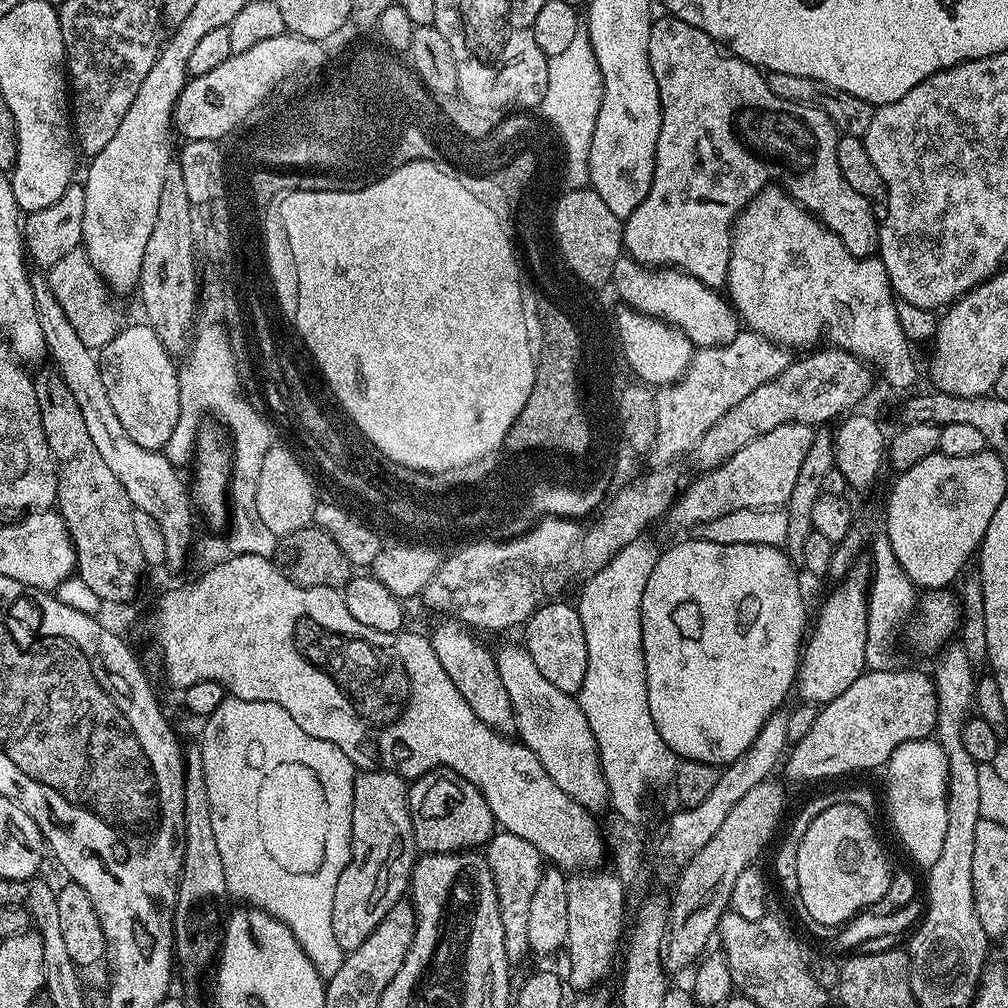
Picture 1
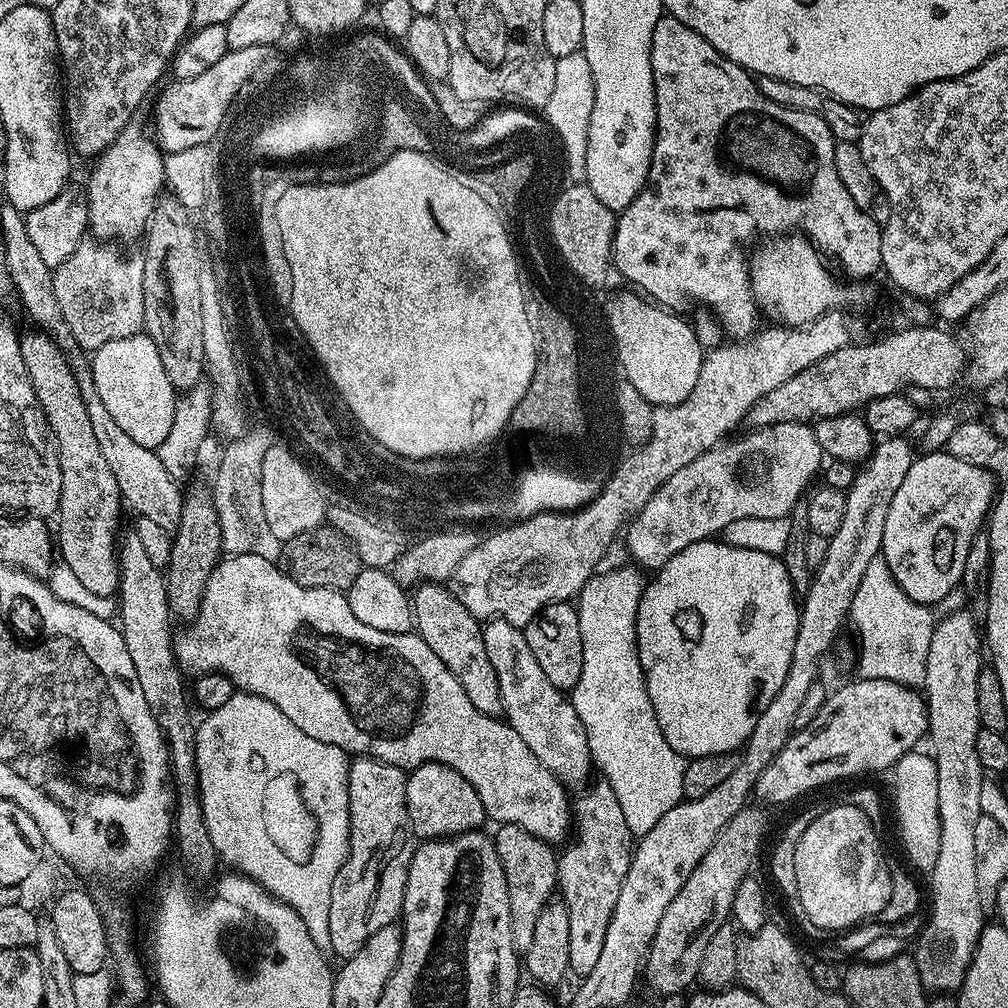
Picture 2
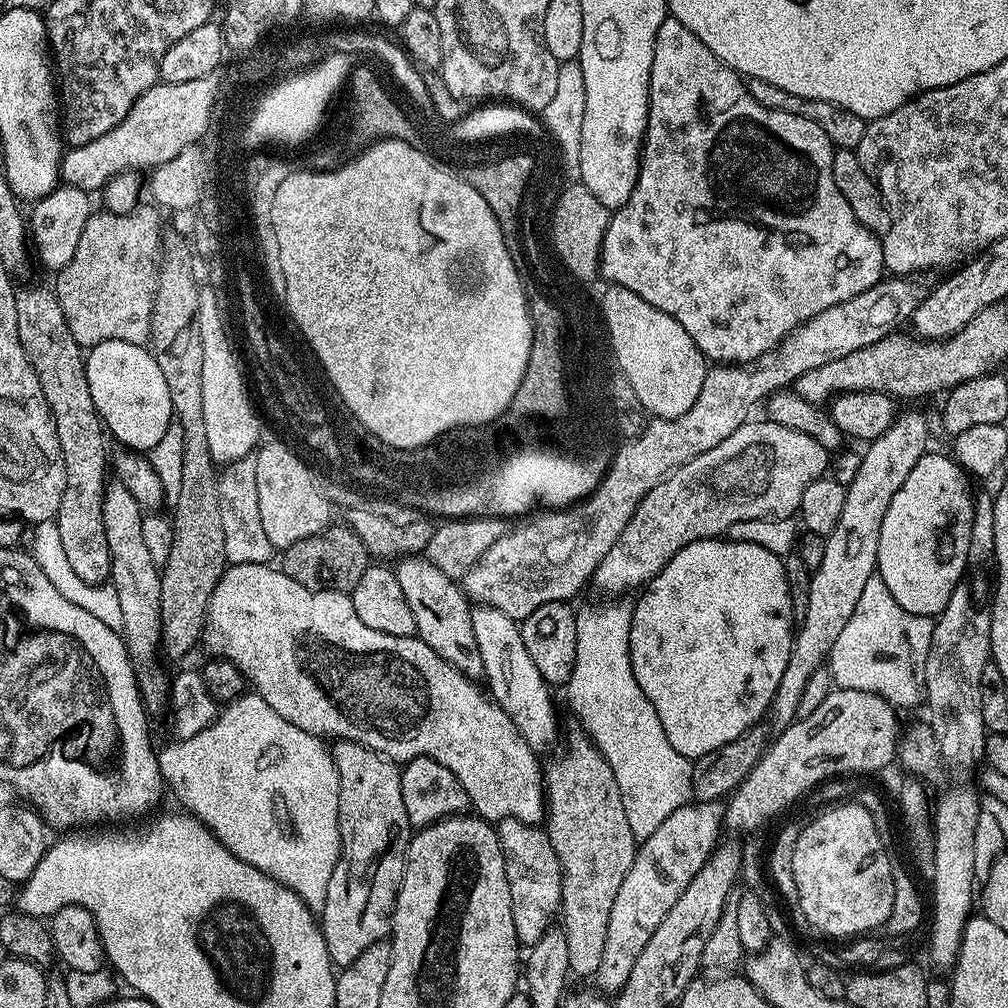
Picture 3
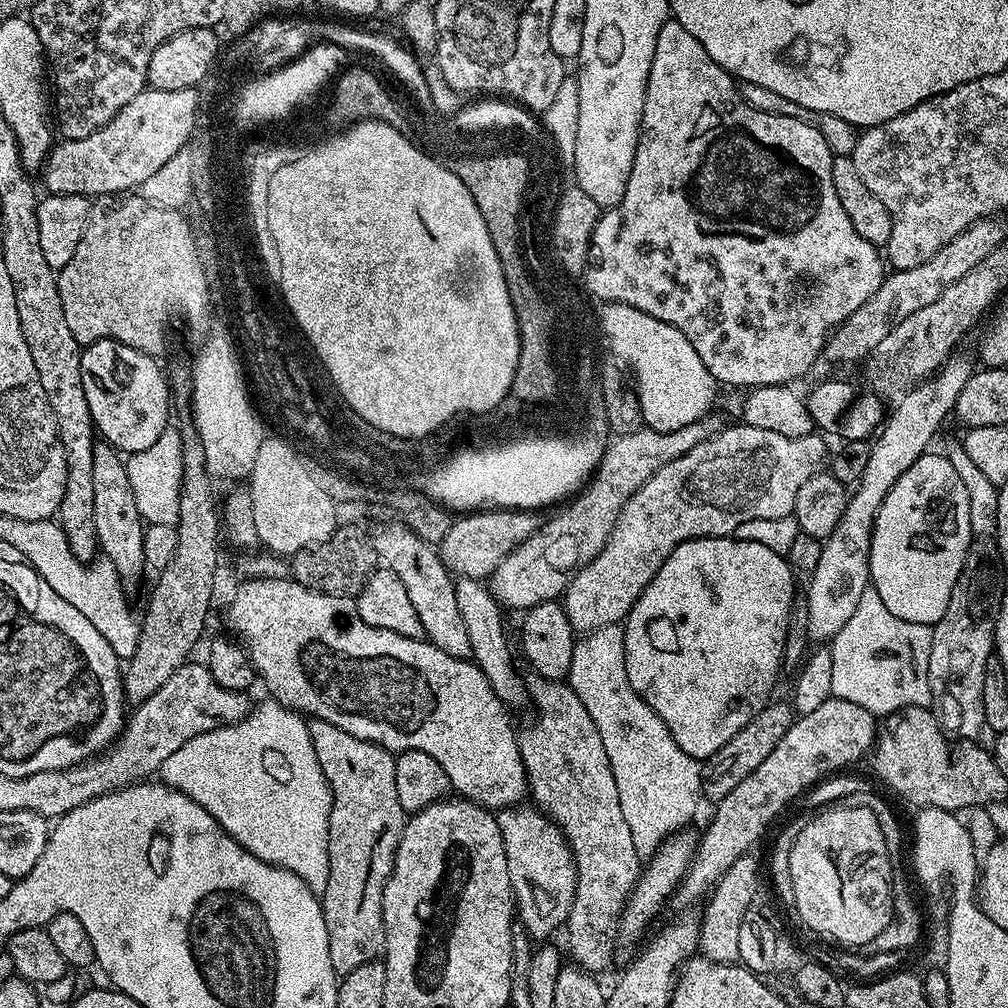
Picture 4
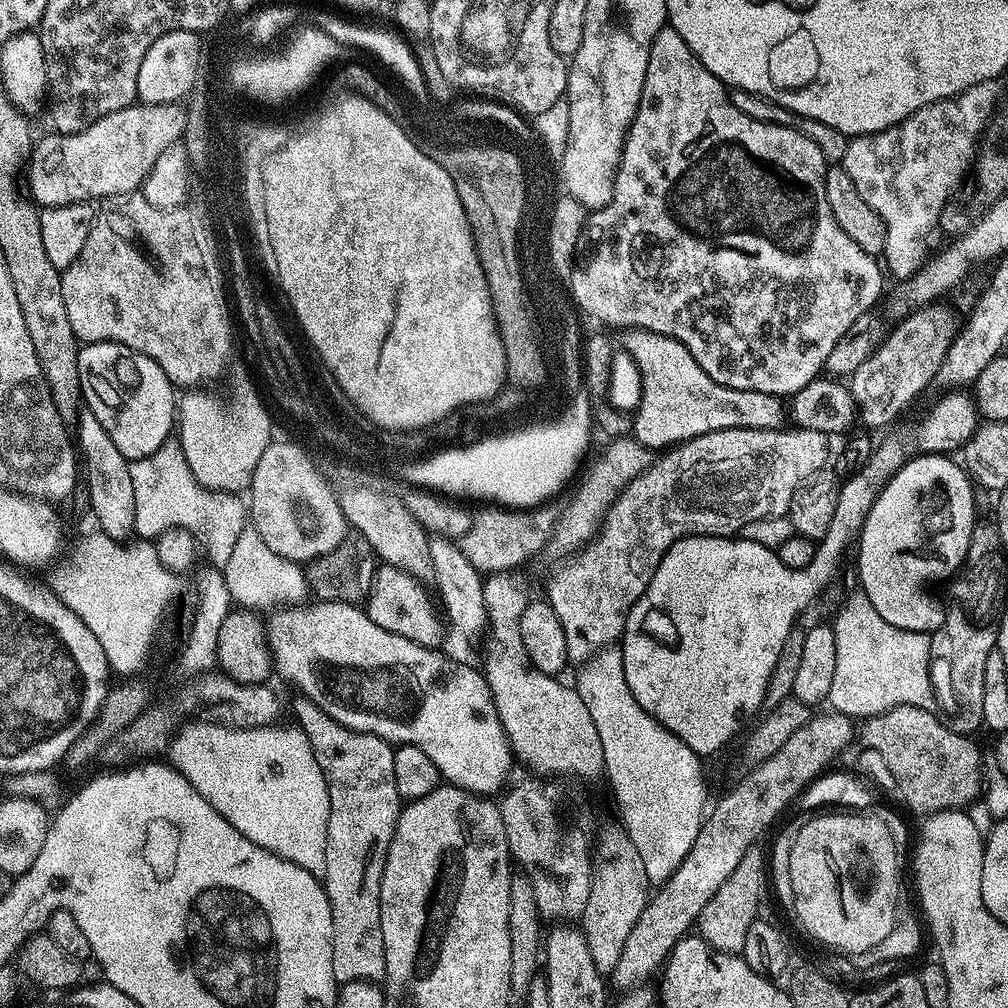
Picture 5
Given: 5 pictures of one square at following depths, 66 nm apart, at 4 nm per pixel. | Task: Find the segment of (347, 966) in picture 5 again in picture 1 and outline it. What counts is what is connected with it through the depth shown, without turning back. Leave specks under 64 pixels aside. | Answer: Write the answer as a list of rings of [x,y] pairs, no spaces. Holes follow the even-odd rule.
[[[364,770],[354,782],[354,806],[350,810],[350,855],[346,870],[340,872],[338,886],[332,888],[332,936],[338,938],[341,953],[358,950],[370,934],[390,914],[390,910],[405,895],[410,884],[412,865],[417,855],[412,829],[412,807],[408,804],[410,784],[393,772]]]

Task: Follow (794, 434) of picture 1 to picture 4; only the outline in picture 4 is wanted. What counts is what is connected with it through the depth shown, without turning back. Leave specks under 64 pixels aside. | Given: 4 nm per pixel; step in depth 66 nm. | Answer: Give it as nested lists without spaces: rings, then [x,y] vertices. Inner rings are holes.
[[[737,422],[733,428],[728,428],[725,432],[720,432],[716,437],[715,436],[716,433],[698,446],[694,446],[694,450],[682,454],[682,458],[674,458],[674,462],[662,466],[662,470],[655,472],[655,474],[628,499],[626,506],[620,511],[620,521],[614,526],[614,530],[610,534],[610,538],[602,551],[569,579],[568,587],[564,589],[562,603],[566,614],[570,618],[573,629],[575,629],[577,633],[587,634],[593,632],[595,628],[610,626],[611,624],[620,624],[621,621],[627,617],[628,611],[634,606],[636,599],[642,594],[642,590],[646,590],[646,586],[654,578],[654,574],[658,574],[662,562],[666,562],[666,558],[670,558],[670,554],[682,541],[697,540],[703,536],[732,536],[738,530],[738,526],[742,526],[742,522],[750,522],[754,518],[786,518],[787,516],[791,516],[794,510],[794,498],[798,498],[798,489],[806,483],[806,478],[810,478],[815,472],[821,471],[823,464],[820,463],[822,463],[823,460],[825,463],[826,460],[826,452],[824,456],[825,437],[820,434],[811,434],[800,438],[788,438],[785,435],[776,434],[771,430],[762,430],[756,426]]]

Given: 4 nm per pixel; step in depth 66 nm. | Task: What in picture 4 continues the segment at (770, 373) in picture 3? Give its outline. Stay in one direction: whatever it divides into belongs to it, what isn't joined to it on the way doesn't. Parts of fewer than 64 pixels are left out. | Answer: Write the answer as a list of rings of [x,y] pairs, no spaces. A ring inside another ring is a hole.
[[[982,218],[965,232],[946,242],[946,246],[942,246],[942,250],[938,250],[934,258],[913,268],[889,271],[878,290],[874,290],[874,294],[870,294],[870,298],[866,298],[866,302],[862,302],[862,306],[854,310],[854,314],[850,314],[848,319],[832,329],[824,346],[823,359],[844,364],[847,360],[863,361],[871,357],[878,342],[882,342],[882,338],[886,338],[886,334],[890,334],[890,330],[894,330],[898,322],[906,322],[910,314],[922,310],[922,306],[930,306],[930,302],[934,302],[934,298],[938,298],[938,294],[942,294],[946,286],[954,286],[954,282],[962,278],[962,274],[970,274],[970,270],[974,270],[974,266],[978,266],[982,258],[986,258],[995,248],[1005,243],[1004,224],[1000,220],[1003,219]],[[690,424],[673,432],[656,432],[644,426],[634,434],[616,436],[613,444],[603,449],[600,464],[592,473],[590,483],[571,501],[573,504],[562,509],[557,516],[545,519],[535,536],[526,538],[526,542],[499,560],[490,577],[492,597],[505,609],[519,610],[563,597],[569,574],[591,562],[606,546],[628,499],[655,472],[662,470],[662,466],[674,462],[674,458],[682,458],[682,454],[709,439],[710,431],[706,424]]]

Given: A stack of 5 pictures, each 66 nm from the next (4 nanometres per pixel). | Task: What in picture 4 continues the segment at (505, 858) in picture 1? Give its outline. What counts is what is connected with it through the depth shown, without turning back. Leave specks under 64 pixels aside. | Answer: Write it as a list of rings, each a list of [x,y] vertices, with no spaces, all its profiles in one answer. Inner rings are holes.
[[[524,807],[501,808],[495,818],[498,830],[502,830],[502,846],[506,846],[515,915],[533,941],[544,942],[568,923],[576,889],[576,863],[559,826],[535,807]]]

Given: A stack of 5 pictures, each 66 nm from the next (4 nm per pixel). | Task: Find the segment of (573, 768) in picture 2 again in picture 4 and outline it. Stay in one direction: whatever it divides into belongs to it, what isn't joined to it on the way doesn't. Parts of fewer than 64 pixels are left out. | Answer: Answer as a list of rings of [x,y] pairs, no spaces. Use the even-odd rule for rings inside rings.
[[[460,578],[455,581],[455,587],[458,611],[462,614],[462,622],[466,622],[466,635],[470,637],[471,659],[480,665],[494,694],[498,694],[503,704],[515,706],[523,700],[525,703],[526,680],[516,673],[516,664],[512,661],[512,648],[508,645],[508,632],[504,629],[505,613],[502,606],[481,581]]]

